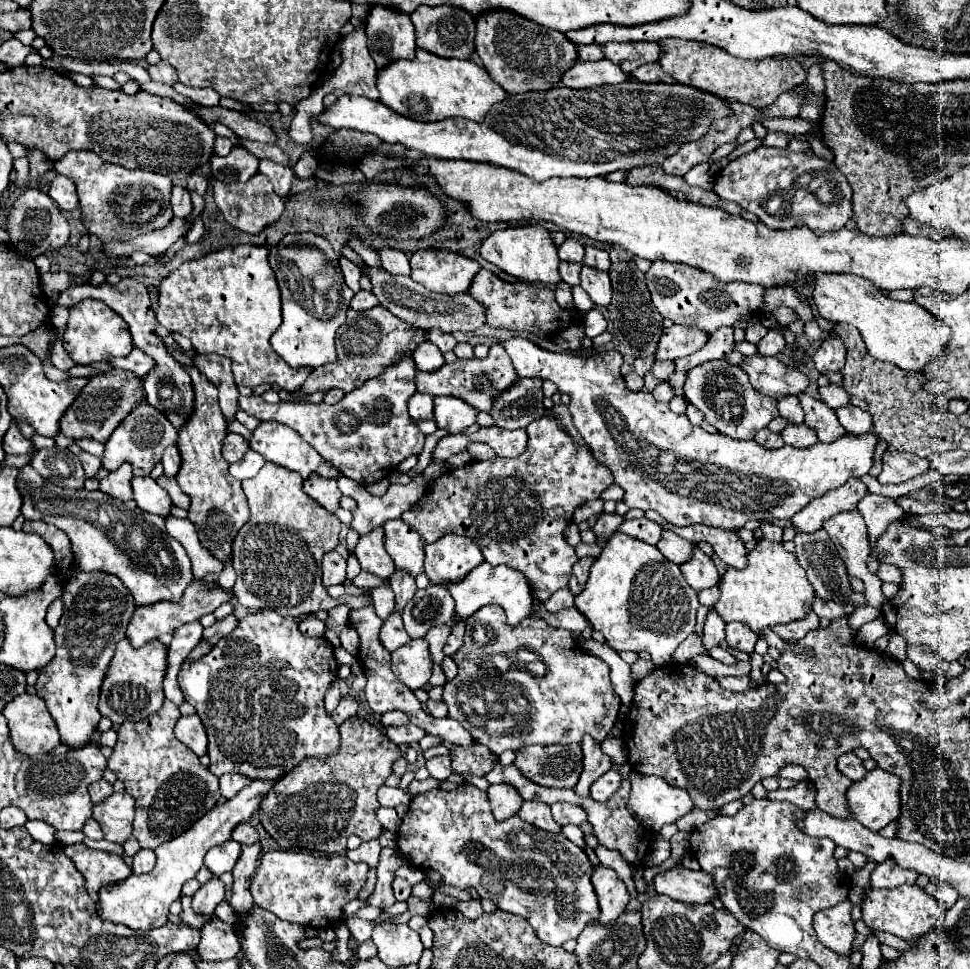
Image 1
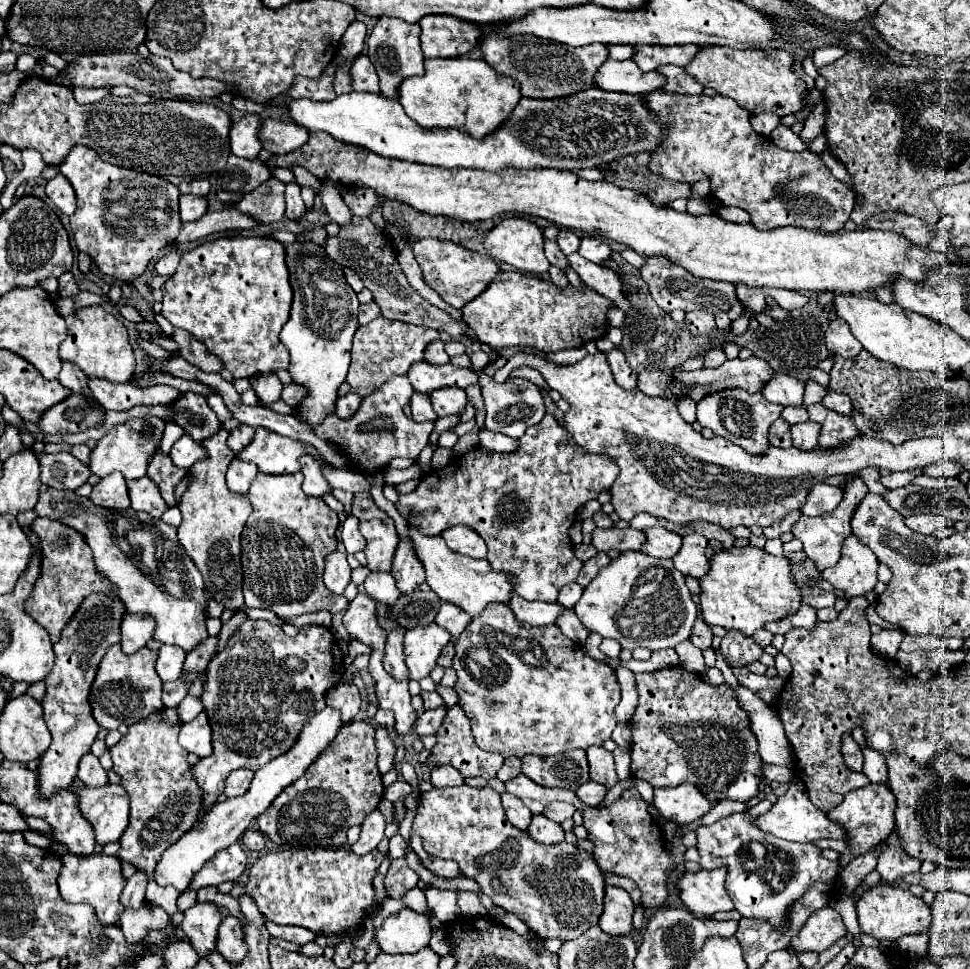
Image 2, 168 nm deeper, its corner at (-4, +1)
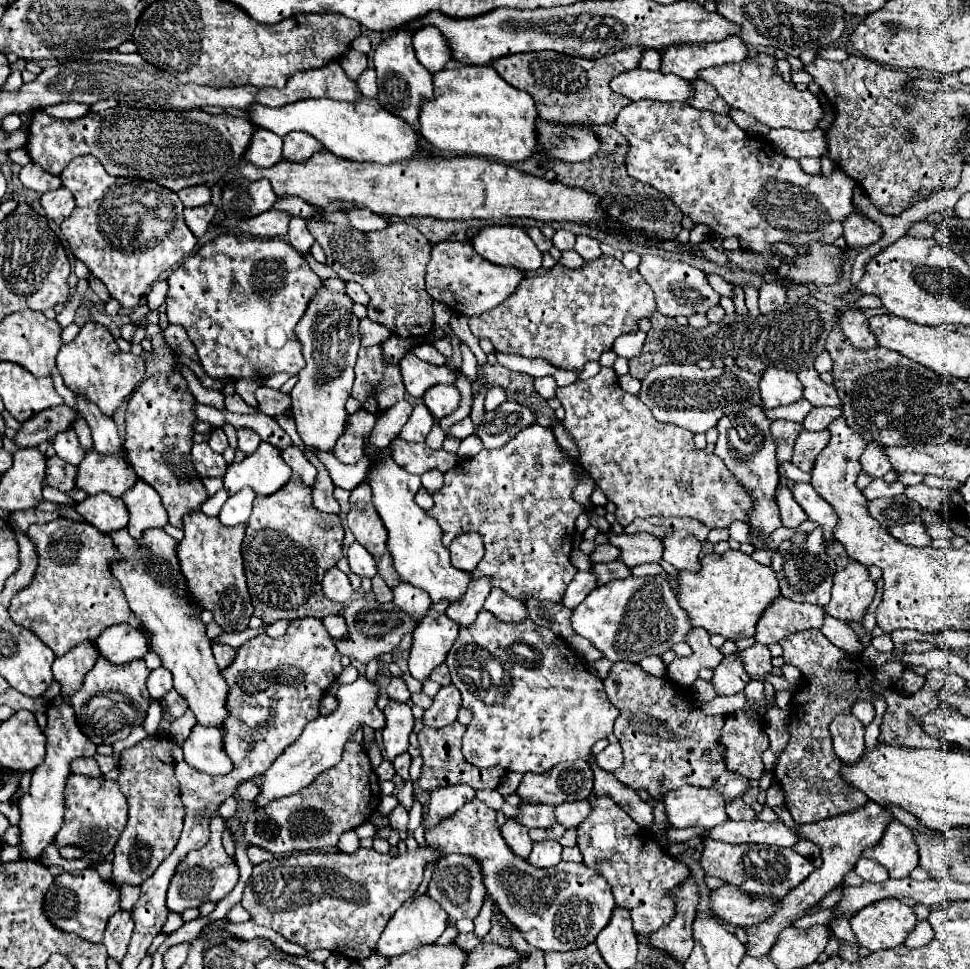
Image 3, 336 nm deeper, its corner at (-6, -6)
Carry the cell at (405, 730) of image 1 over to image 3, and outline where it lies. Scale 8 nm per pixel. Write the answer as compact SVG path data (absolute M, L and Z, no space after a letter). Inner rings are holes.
M455 685L441 687L441 691L433 697L431 709L425 711L423 721L429 727L445 727L457 719L457 711L461 707L461 693Z

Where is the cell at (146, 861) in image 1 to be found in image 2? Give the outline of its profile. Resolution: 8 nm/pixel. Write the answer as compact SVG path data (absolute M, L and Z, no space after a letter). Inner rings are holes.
M137 870L129 880L127 886L121 894L121 902L129 908L139 908L145 902L145 890L147 890L147 882L149 878L145 878L145 874L141 874L141 870Z

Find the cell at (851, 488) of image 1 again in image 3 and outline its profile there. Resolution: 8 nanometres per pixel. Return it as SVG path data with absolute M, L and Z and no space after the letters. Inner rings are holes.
M805 481L793 483L791 493L793 493L795 501L803 507L803 511L809 515L809 519L815 521L817 525L821 525L823 539L827 543L835 541L833 529L837 525L837 515L833 513L833 507L809 483L805 483Z

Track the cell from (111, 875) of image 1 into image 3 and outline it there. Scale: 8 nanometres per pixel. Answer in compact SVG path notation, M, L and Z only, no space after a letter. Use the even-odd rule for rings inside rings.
M93 867L73 873L61 873L53 879L45 895L43 911L47 913L47 919L61 931L75 933L91 943L101 943L109 917L119 911L119 891L111 883L103 881Z

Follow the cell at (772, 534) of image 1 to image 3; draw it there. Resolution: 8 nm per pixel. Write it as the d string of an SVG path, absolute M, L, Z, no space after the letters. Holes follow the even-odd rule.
M785 485L777 487L777 503L779 503L779 511L781 511L781 519L783 519L785 527L797 527L809 519L807 513L793 499L789 487L785 487Z

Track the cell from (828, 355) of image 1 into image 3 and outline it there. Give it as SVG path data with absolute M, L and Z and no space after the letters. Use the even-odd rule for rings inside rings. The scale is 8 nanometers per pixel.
M851 309L841 315L841 331L847 335L851 345L857 349L877 347L875 335L871 333L871 329L867 325L867 317L859 309Z

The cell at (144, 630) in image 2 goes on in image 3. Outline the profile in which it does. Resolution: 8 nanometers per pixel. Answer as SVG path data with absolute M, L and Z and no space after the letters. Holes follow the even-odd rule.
M125 623L103 629L103 633L91 639L91 643L95 645L95 649L99 649L99 655L113 665L143 659L143 655L147 653L147 637L139 629L133 629Z

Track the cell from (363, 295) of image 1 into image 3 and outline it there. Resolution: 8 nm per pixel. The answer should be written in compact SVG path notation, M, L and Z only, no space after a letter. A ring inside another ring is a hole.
M361 319L359 323L359 335L361 335L361 347L371 347L371 345L381 345L391 337L391 331L371 319Z

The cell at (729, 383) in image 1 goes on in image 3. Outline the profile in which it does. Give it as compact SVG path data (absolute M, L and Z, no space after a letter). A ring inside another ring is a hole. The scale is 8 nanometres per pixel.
M755 405L739 413L731 413L717 423L719 439L713 451L717 457L721 457L727 469L731 469L731 475L735 475L735 481L739 481L739 485L743 485L743 489L747 489L747 493L753 499L753 507L747 511L747 523L751 527L749 541L755 549L769 549L767 547L769 535L781 527L779 507L775 501L775 487L779 483L779 475L777 475L775 443L771 439L769 425L771 423L767 421L761 405ZM755 529L761 529L761 535L755 535L753 533Z

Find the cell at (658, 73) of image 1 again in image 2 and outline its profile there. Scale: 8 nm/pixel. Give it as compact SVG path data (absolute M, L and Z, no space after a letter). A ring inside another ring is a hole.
M661 66L657 72L665 76L665 84L663 84L663 90L665 92L701 94L701 90L703 90L703 86L697 80L693 80L693 76L689 76L679 66Z

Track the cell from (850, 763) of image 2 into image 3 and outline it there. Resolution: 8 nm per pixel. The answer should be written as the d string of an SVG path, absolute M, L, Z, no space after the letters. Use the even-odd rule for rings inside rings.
M843 713L831 721L829 731L833 737L833 747L835 747L837 757L847 763L857 763L865 749L863 723L857 717L853 717L851 713Z

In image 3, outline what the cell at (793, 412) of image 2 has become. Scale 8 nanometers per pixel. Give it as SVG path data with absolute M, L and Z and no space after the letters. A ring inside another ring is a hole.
M815 407L803 421L803 427L809 431L823 431L831 425L831 421L835 421L837 417L841 417L841 409L835 407Z

